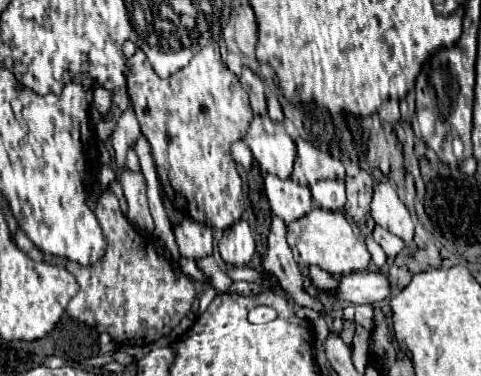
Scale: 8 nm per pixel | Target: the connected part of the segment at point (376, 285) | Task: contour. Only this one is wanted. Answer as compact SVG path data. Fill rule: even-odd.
M353 272L351 276L339 278L339 290L337 290L337 294L351 304L375 304L375 302L389 298L391 292L393 288L385 272Z

